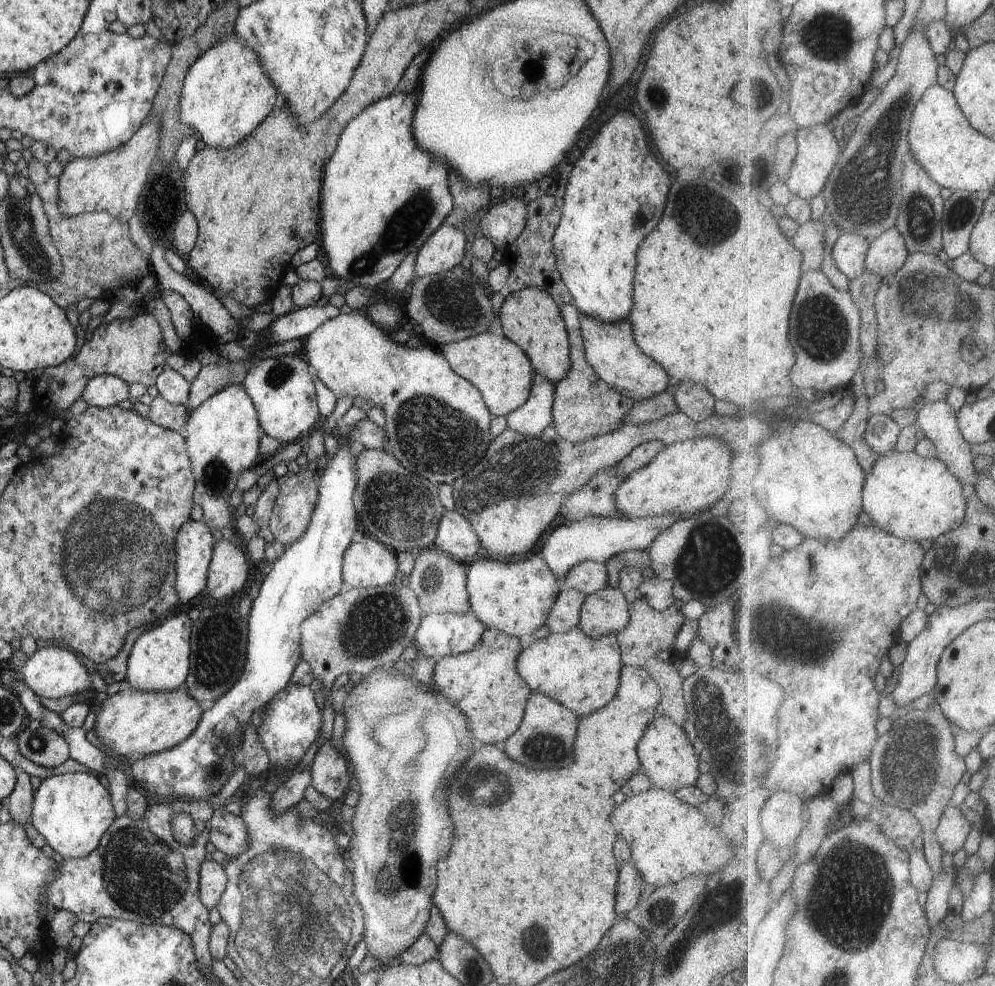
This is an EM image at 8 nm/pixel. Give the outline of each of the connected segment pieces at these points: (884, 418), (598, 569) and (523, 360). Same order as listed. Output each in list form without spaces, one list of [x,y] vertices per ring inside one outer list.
[[[874,415],[870,420],[866,439],[876,452],[891,454],[896,451],[903,430],[892,415]]]
[[[584,560],[568,570],[563,587],[590,595],[608,587],[607,569],[604,564]]]
[[[481,333],[457,342],[439,347],[443,358],[450,364],[452,371],[468,380],[480,392],[488,412],[494,418],[506,417],[528,400],[532,378],[535,372],[526,354],[505,336]]]

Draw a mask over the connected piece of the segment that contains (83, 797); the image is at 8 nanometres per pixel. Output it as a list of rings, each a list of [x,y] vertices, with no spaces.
[[[88,772],[53,775],[44,779],[36,790],[31,823],[54,853],[64,858],[85,858],[98,848],[108,826],[117,818],[109,791],[99,779]]]

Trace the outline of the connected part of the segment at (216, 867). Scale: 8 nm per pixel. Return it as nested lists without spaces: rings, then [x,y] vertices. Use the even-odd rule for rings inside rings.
[[[205,860],[200,866],[198,898],[209,911],[218,907],[218,902],[227,888],[224,866],[213,860]]]

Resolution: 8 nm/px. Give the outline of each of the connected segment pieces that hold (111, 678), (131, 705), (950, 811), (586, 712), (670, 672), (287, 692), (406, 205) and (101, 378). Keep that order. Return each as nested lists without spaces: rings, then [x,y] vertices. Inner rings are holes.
[[[144,626],[131,630],[127,634],[122,650],[118,655],[114,659],[97,664],[98,673],[107,685],[126,679],[128,674],[128,656],[130,656],[130,652],[132,652],[137,638],[141,636],[144,630]]]
[[[183,685],[177,690],[145,692],[130,688],[108,696],[96,712],[96,736],[108,750],[118,756],[140,756],[159,754],[181,744],[196,730],[202,718],[202,708]]]
[[[951,805],[944,814],[943,822],[938,830],[938,838],[944,850],[952,855],[965,850],[973,832],[972,821],[966,818],[961,808]]]
[[[577,626],[566,633],[535,640],[520,652],[517,672],[533,692],[550,696],[578,718],[589,716],[608,705],[616,696],[623,668],[615,634],[589,638]]]
[[[653,657],[646,662],[645,669],[660,688],[661,702],[657,707],[657,715],[683,726],[689,719],[682,696],[683,679],[674,668],[672,661],[663,662],[660,658]]]
[[[291,681],[262,708],[262,711],[262,723],[256,728],[256,733],[268,754],[270,764],[278,766],[279,769],[290,765],[297,766],[310,746],[318,740],[323,725],[323,711],[316,704],[314,692],[309,686],[294,684]]]
[[[395,92],[372,102],[370,106],[364,108],[363,112],[360,112],[356,118],[352,118],[352,121],[344,128],[342,135],[340,136],[336,151],[332,154],[330,160],[324,166],[324,174],[322,178],[322,189],[320,190],[320,220],[319,241],[322,243],[319,248],[319,255],[326,256],[326,262],[328,262],[327,270],[333,276],[340,278],[342,282],[351,286],[362,286],[369,289],[374,289],[375,286],[381,285],[382,282],[388,281],[396,268],[402,264],[404,258],[412,252],[418,252],[424,245],[424,242],[446,223],[446,218],[454,207],[454,198],[450,194],[450,178],[448,178],[448,168],[438,162],[440,158],[432,156],[430,152],[422,150],[414,136],[412,136],[412,118],[414,118],[414,110],[418,106],[418,98],[416,92],[413,94],[404,94],[404,92]]]
[[[99,375],[84,386],[82,399],[92,407],[112,407],[129,400],[129,385],[113,375]]]

